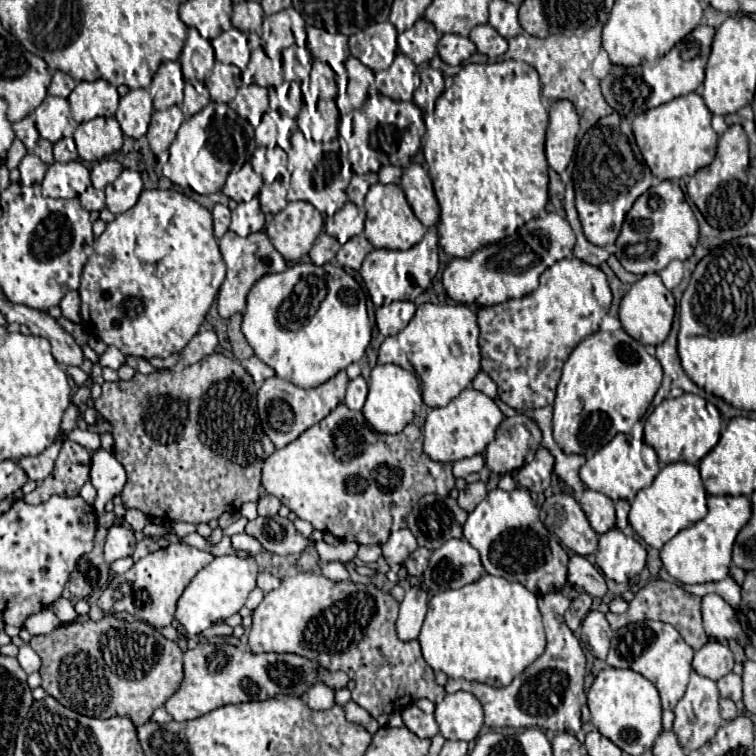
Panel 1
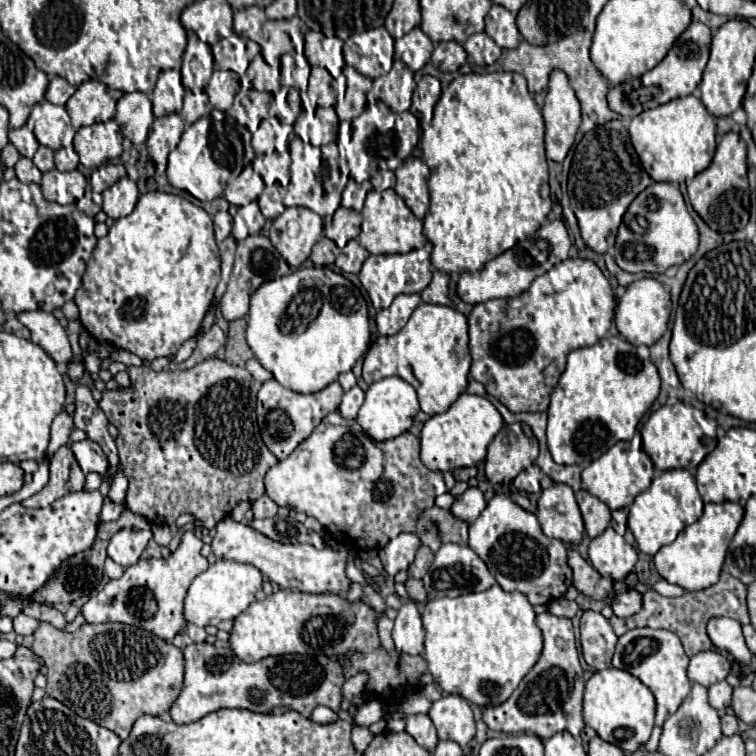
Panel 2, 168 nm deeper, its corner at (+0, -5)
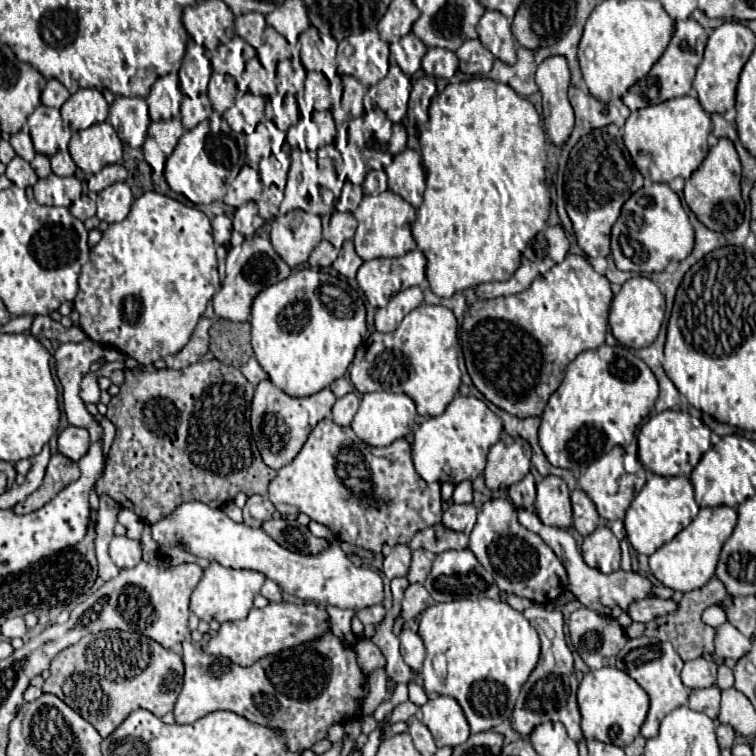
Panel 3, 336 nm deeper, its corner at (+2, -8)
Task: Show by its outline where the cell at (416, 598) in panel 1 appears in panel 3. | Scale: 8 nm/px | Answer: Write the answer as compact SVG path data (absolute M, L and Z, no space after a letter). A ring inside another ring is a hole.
M402 629L402 633L398 637L400 637L400 653L402 653L406 665L412 671L420 673L422 671L422 661L424 661L424 655L426 655L426 649L424 649L424 643L422 643L420 635L410 631L410 629Z

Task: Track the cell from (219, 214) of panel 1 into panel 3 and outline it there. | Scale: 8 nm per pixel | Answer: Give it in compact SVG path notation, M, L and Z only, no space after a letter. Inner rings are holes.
M226 215L214 217L214 221L212 221L214 241L216 241L218 245L224 245L224 243L230 241L230 233L232 233L232 221L230 221Z

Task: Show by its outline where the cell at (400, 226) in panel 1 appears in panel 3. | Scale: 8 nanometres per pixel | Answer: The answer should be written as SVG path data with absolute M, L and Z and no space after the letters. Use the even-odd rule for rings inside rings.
M388 189L380 195L364 195L362 203L354 211L354 217L358 221L358 229L354 235L354 247L356 247L356 253L364 261L378 259L378 257L400 257L416 249L416 243L410 233L410 225L416 217L416 209L408 201L404 201L400 195L396 195L394 191Z

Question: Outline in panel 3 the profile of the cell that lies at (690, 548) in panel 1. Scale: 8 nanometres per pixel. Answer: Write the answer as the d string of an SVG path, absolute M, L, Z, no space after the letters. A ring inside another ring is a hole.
M712 507L712 509L700 509L700 513L692 519L688 527L684 527L672 541L664 543L660 549L656 549L650 555L650 571L652 575L666 587L674 591L694 591L704 587L710 577L714 577L716 563L720 549L724 541L732 535L736 527L736 511L732 507Z

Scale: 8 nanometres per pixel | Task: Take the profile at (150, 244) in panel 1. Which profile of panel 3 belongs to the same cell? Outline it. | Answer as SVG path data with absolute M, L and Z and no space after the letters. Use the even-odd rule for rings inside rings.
M144 193L142 197L138 197L134 203L132 203L132 211L128 213L128 217L120 223L112 223L98 245L94 245L90 249L90 261L82 267L82 273L80 273L80 279L78 279L78 295L74 299L74 307L76 311L80 313L80 327L82 331L96 343L100 345L106 345L106 347L114 347L118 349L120 353L128 355L128 357L134 357L138 363L142 365L148 365L148 363L154 363L158 359L164 359L168 355L174 355L178 353L190 339L198 319L202 317L208 301L212 299L212 295L218 291L220 287L220 275L218 275L218 261L216 261L216 245L214 245L214 239L212 239L212 227L210 227L210 219L196 207L188 207L176 199L170 199L166 195L160 195L160 193Z

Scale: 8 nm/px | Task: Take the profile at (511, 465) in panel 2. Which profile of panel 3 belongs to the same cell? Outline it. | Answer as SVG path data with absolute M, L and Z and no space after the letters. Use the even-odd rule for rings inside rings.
M502 435L496 445L490 447L488 461L486 461L486 487L488 489L502 489L518 483L531 466L531 455L524 449L524 441L520 437Z

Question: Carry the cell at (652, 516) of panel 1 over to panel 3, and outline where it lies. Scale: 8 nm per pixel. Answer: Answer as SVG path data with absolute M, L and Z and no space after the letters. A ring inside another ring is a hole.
M650 475L644 489L636 495L630 509L626 511L624 529L630 545L644 555L652 555L658 547L672 541L698 513L698 505L694 501L694 487L686 477L662 477Z

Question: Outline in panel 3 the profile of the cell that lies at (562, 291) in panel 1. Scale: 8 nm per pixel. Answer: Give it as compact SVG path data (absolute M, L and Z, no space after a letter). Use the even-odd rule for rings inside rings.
M572 253L522 293L478 299L468 307L460 327L466 369L472 383L490 403L510 415L542 415L568 363L582 351L596 349L604 343L610 301L610 281L598 275L586 257Z

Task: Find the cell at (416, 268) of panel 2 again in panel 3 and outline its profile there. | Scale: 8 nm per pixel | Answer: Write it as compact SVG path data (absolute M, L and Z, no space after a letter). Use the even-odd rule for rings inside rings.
M418 249L402 257L364 261L356 275L358 287L364 291L368 303L376 309L386 307L390 297L398 291L412 285L422 285L424 279L426 257Z

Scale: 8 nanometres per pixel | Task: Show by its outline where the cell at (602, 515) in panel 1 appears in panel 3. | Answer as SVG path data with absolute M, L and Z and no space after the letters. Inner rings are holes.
M574 489L570 493L570 499L572 499L572 523L576 527L576 531L586 537L590 535L598 523L600 523L600 517L598 517L598 511L594 507L594 503L590 501L590 497L582 491L582 489Z

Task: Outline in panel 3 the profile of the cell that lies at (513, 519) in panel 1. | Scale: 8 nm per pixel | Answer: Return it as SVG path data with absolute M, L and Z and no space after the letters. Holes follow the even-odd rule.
M490 499L482 505L478 523L470 533L470 551L502 591L516 593L536 603L550 603L568 587L568 575L560 559L540 535L520 525L516 507L508 499Z

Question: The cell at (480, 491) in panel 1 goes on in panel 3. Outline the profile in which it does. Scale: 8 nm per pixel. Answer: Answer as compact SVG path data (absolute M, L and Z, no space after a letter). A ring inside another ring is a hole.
M452 503L444 515L442 515L442 525L452 529L452 531L460 531L460 533L470 533L474 529L476 523L476 509L474 505L456 505Z

